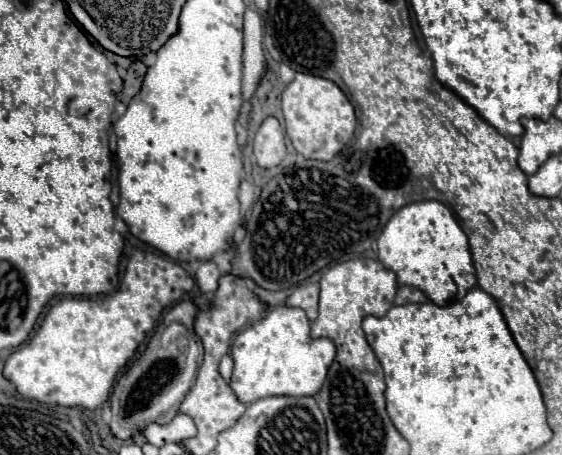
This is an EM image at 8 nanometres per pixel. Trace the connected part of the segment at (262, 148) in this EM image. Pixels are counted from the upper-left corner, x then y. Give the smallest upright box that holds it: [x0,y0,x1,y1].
[253,116,285,168]

